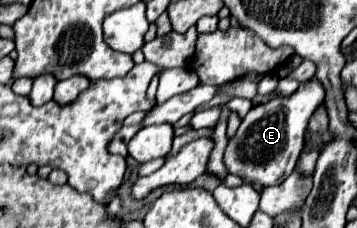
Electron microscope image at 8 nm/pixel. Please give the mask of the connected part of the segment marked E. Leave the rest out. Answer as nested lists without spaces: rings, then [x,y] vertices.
[[[311,79],[301,83],[301,87],[289,97],[277,97],[253,107],[225,149],[225,165],[229,173],[243,177],[247,183],[259,181],[263,187],[283,183],[293,173],[301,155],[305,123],[309,123],[309,115],[313,115],[313,111],[323,103],[323,97],[323,85],[317,79]]]

